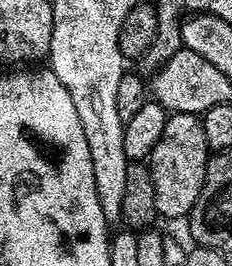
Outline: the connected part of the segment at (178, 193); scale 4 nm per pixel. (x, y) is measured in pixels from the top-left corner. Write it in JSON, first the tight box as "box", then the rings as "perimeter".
{"box":[149,113,208,219],"perimeter":[[[172,113],[149,159],[153,186],[156,188],[156,208],[163,218],[186,219],[190,215],[203,187],[208,157],[205,128],[200,115]]]}

